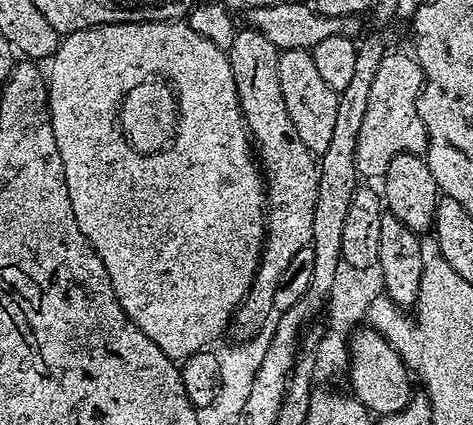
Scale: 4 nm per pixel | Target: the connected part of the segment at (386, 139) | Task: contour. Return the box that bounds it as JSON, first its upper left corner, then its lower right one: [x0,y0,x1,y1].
[356,51,428,177]

